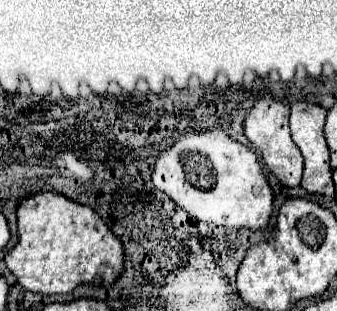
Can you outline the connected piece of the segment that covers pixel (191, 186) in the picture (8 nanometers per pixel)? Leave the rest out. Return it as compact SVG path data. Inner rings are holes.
M222 129L188 133L158 155L152 183L190 217L226 229L266 231L274 209L274 193L260 169L256 153L230 139Z

